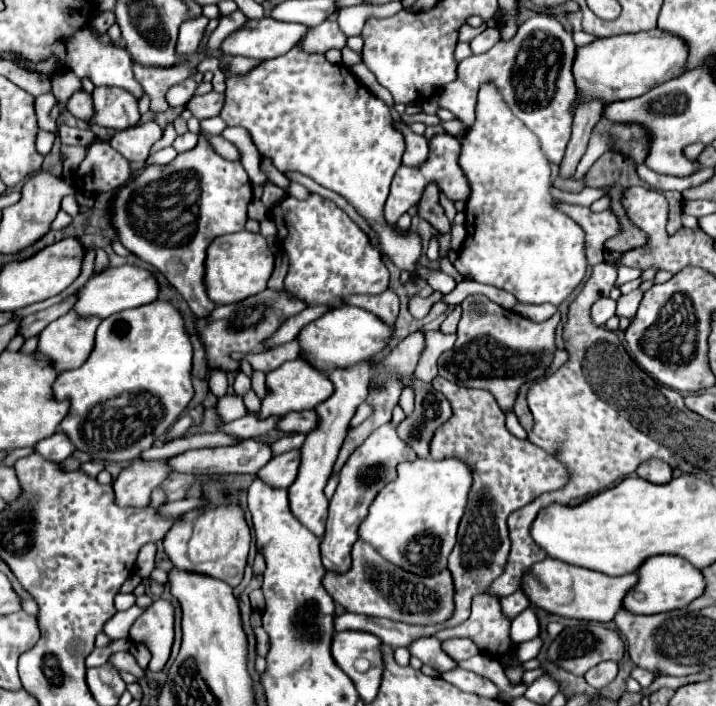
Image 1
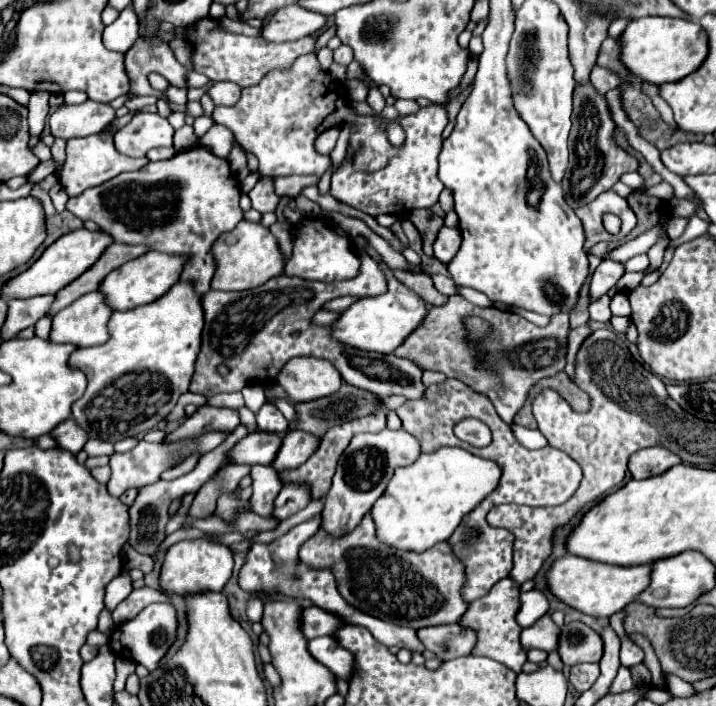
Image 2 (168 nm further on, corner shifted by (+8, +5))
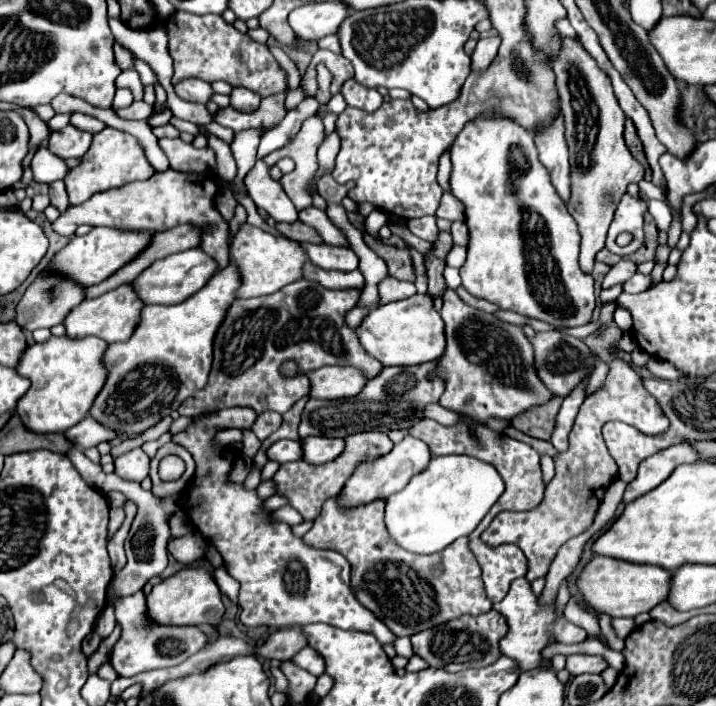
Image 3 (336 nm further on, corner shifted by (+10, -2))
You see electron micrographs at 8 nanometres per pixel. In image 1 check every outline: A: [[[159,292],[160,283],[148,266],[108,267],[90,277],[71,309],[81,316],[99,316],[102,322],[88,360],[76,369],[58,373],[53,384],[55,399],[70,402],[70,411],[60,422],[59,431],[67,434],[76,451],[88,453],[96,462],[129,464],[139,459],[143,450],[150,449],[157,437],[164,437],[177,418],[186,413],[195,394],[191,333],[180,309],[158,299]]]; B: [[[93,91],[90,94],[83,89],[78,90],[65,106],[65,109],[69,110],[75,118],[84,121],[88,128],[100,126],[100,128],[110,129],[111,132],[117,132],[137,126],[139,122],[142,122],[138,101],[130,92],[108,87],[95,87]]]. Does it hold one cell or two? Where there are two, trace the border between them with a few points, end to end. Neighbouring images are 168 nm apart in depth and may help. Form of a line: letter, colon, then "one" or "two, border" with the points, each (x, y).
A: two, border (157, 299), (144, 305), (122, 309), (102, 319)
B: two, border (91, 94), (93, 111), (84, 121)

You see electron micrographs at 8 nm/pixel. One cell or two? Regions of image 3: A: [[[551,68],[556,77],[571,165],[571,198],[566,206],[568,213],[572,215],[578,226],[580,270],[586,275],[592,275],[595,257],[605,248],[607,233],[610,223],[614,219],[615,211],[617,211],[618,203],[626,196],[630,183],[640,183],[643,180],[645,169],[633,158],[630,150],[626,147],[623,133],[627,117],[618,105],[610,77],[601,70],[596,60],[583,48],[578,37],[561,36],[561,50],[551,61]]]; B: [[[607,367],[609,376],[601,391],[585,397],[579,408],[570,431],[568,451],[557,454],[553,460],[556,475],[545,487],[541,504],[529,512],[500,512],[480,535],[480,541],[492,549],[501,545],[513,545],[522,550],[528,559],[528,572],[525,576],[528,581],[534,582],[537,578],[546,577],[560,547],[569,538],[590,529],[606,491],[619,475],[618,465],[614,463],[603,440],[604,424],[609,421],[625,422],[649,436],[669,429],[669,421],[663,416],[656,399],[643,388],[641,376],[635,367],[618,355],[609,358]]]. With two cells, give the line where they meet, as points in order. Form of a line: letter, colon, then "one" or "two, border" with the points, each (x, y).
A: one
B: one

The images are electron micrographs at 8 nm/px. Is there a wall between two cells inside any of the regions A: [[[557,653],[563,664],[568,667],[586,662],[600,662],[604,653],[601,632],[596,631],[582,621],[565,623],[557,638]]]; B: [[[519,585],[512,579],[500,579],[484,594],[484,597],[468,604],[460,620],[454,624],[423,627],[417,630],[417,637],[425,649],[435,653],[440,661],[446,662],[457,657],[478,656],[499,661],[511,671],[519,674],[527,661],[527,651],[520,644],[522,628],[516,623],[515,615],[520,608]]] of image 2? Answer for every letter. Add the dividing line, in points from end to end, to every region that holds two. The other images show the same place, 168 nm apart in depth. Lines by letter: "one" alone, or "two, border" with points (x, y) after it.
A: one
B: two, border (457, 622), (463, 627), (468, 627), (475, 634), (476, 639), (470, 651), (471, 655)

